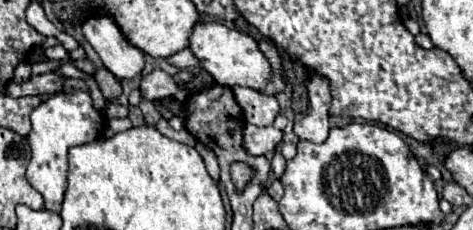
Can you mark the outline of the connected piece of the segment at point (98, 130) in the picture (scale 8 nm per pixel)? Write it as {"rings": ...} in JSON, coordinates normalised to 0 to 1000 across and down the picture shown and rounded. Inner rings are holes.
{"rings":[[[152,383],[148,400],[123,400],[101,417],[80,470],[63,496],[68,565],[59,617],[68,643],[68,696],[55,739],[55,774],[68,817],[93,852],[93,904],[106,922],[127,922],[140,826],[140,748],[144,748],[144,643],[199,617],[220,565],[220,504],[199,470],[186,400]]]}

